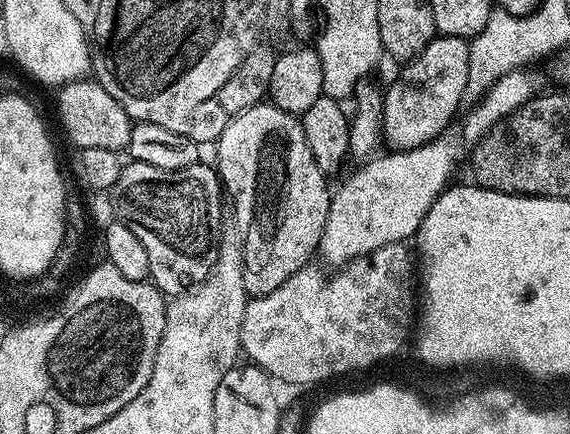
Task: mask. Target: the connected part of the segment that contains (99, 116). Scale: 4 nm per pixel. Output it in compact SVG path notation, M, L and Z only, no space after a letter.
M93 78L71 81L64 84L56 93L57 116L74 144L74 149L94 148L95 150L111 150L124 153L131 142L131 130L134 121L130 120L127 110L119 106L119 102L111 95L105 85Z

